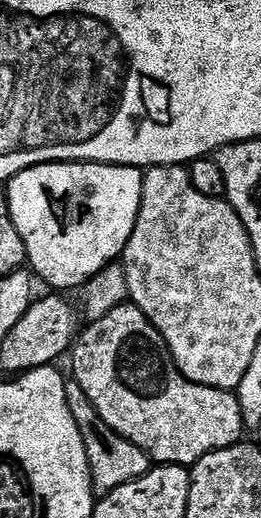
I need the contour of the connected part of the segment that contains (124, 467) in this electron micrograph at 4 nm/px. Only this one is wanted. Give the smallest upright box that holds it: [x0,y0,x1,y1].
[65,378,153,497]

